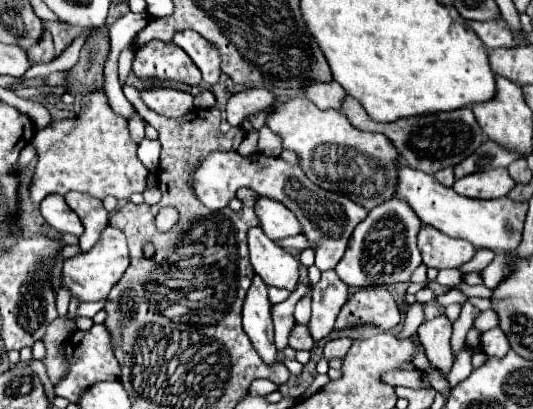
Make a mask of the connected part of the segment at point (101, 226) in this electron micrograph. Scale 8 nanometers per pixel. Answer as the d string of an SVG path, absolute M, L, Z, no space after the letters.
M66 193L66 203L68 207L80 217L82 225L84 225L84 233L80 235L80 251L90 251L102 231L108 227L108 211L104 209L100 199L94 199L92 195L84 195L84 193Z

